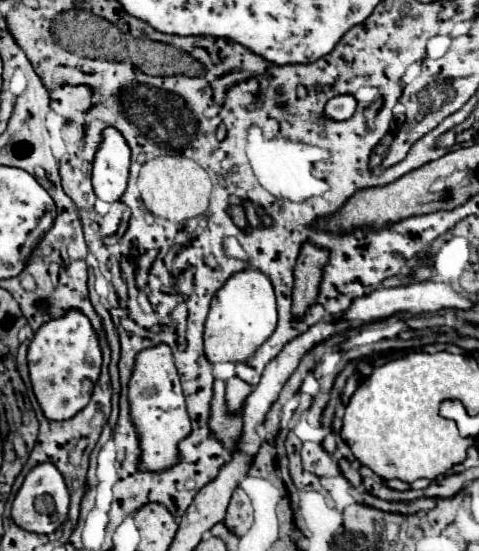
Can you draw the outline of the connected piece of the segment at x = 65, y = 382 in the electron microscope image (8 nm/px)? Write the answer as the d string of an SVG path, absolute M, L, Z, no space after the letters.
M73 309L63 317L51 319L39 327L29 345L29 373L35 397L47 419L71 419L91 399L93 387L101 373L101 347L99 337L87 315Z

